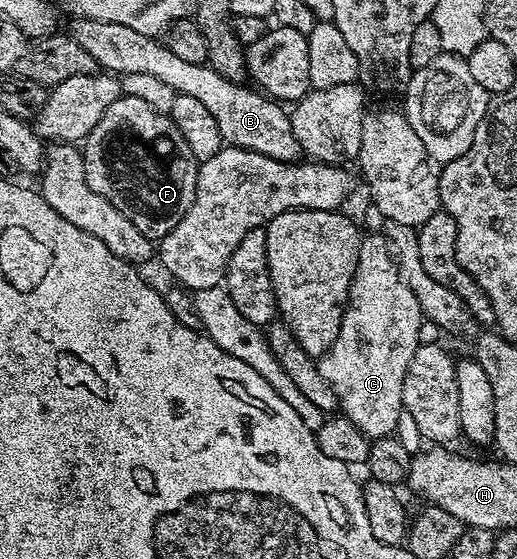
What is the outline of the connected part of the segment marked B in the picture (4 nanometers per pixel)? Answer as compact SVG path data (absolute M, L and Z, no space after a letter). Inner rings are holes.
M74 18L71 23L68 27L70 37L92 55L92 60L96 60L103 71L115 76L132 72L148 73L148 76L157 76L168 84L175 94L200 100L200 104L204 104L204 108L208 108L216 119L216 128L220 128L225 145L260 152L281 162L299 161L302 149L292 132L290 115L275 99L257 89L249 90L249 85L230 82L209 64L188 64L188 60L180 60L180 56L174 55L158 38L144 36L144 32L136 32L125 24L104 24L100 20L87 18Z

